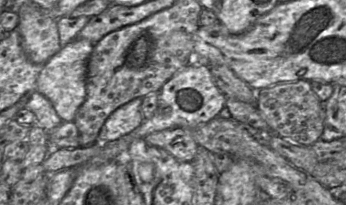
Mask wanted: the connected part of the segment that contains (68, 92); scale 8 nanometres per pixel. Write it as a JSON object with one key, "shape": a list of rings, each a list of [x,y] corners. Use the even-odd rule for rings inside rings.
{"shape":[[[73,39],[45,63],[38,76],[35,90],[49,99],[63,121],[74,121],[79,108],[86,99],[88,62],[94,46],[87,39]]]}

